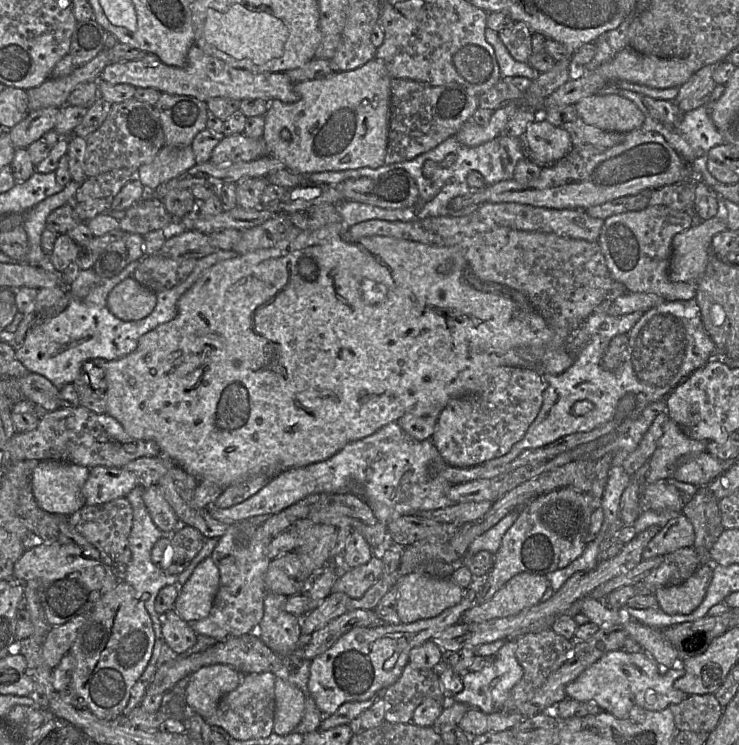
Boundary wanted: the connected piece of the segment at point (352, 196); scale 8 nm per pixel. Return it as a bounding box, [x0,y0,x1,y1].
[335,170,419,209]

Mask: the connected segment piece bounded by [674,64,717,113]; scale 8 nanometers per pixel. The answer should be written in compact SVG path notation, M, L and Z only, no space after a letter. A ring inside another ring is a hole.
M710 64L695 72L691 78L679 87L674 102L682 113L689 112L709 102L716 86L712 74L717 64Z

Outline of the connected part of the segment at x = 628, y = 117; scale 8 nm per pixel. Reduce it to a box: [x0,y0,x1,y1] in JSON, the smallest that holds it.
[574,94,644,133]

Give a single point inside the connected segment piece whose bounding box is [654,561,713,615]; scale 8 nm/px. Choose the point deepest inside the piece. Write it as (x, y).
(684, 598)

